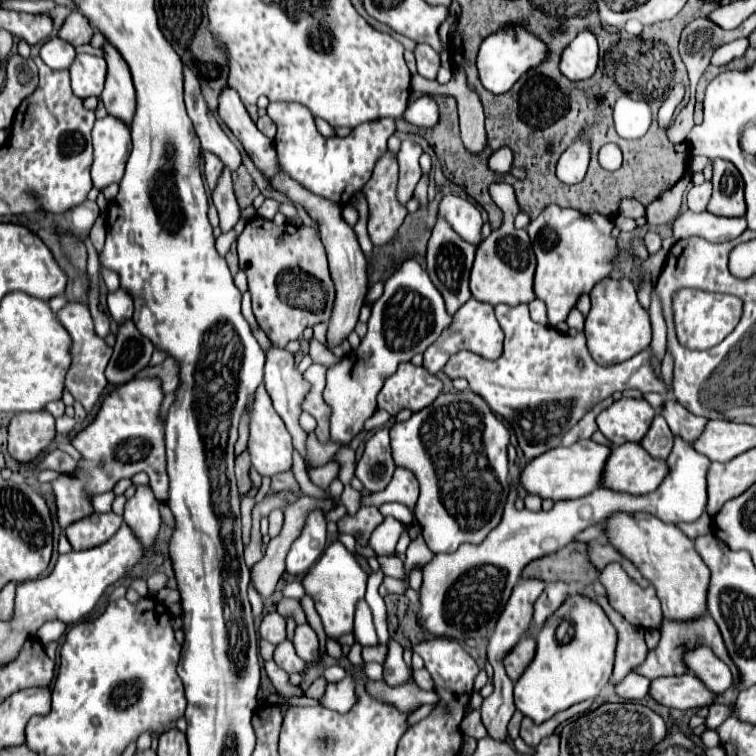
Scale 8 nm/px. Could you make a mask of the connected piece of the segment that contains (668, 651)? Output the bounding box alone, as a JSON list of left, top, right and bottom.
[635,615,737,679]

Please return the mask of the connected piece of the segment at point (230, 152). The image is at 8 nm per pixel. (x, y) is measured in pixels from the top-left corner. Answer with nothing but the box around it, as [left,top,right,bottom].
[183,67,241,171]

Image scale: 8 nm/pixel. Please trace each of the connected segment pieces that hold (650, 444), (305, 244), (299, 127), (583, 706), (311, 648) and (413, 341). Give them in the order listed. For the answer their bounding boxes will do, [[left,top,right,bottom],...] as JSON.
[[641,415,673,459],[237,217,335,347],[267,103,395,205],[521,701,591,747],[293,623,319,661],[323,259,453,443]]

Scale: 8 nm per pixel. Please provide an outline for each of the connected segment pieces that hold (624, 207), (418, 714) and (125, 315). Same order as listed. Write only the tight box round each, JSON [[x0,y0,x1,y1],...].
[[619,199,645,219],[407,704,435,726],[107,289,133,323]]

